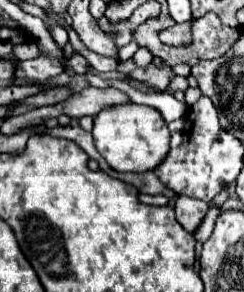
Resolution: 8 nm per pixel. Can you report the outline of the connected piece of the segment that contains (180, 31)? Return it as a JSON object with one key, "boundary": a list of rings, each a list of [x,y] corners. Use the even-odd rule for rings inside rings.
{"boundary":[[[184,23],[184,25],[174,25],[174,45],[186,45],[190,43],[190,23]]]}

